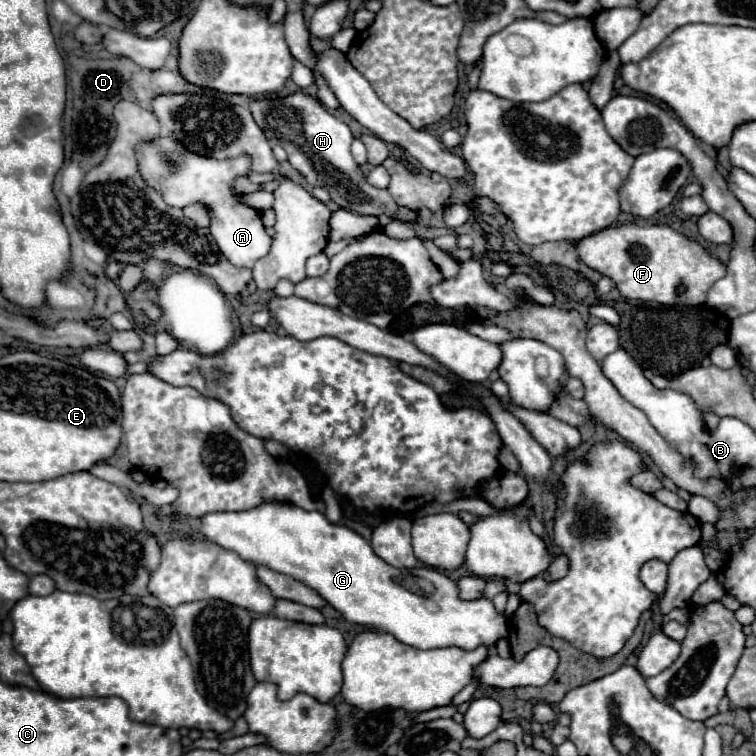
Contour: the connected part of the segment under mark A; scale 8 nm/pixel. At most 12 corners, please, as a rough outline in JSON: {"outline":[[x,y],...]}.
{"outline":[[174,136],[136,144],[142,180],[164,202],[202,202],[210,234],[238,268],[270,252],[236,180],[252,158],[216,160]]}

